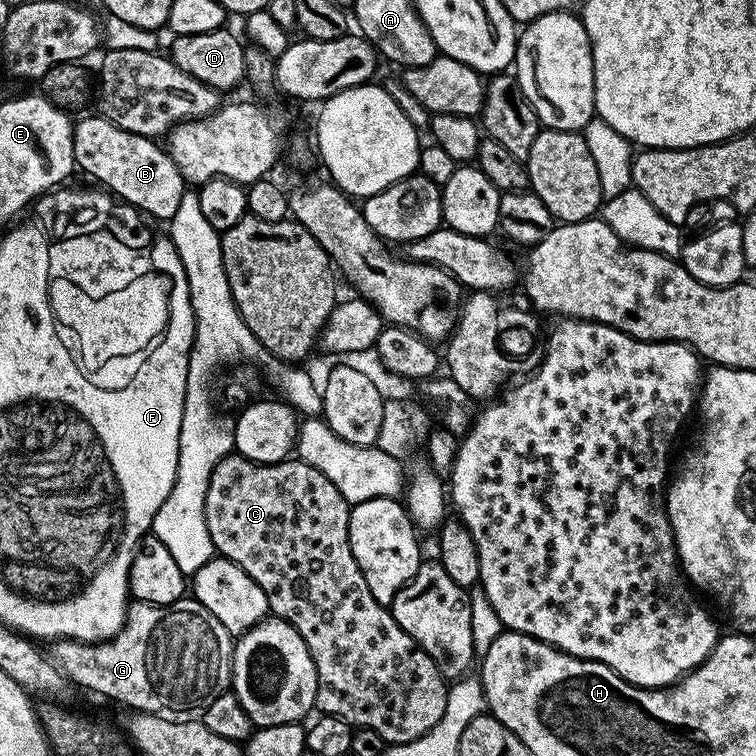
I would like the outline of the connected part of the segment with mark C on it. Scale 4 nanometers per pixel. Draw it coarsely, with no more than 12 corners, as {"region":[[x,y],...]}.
{"region":[[229,454],[213,549],[314,658],[316,708],[389,745],[449,685],[377,602],[348,500],[299,458]]}

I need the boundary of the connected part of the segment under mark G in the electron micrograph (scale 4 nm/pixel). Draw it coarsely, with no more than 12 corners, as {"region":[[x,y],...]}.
{"region":[[195,598],[132,602],[111,640],[57,640],[73,685],[187,722],[232,683]]}

